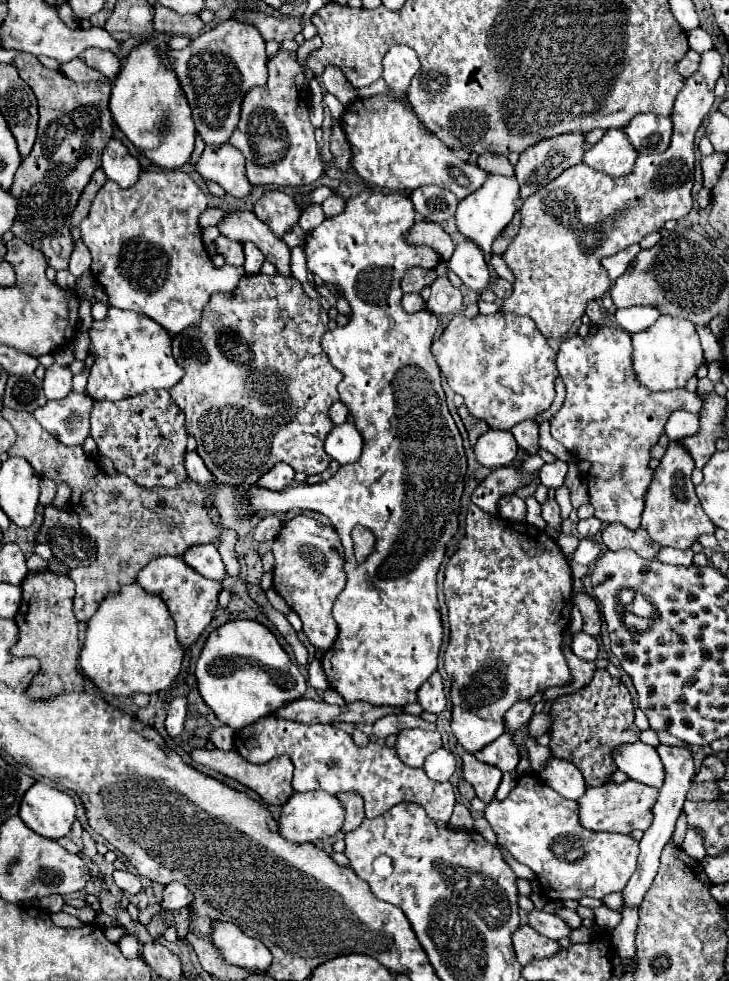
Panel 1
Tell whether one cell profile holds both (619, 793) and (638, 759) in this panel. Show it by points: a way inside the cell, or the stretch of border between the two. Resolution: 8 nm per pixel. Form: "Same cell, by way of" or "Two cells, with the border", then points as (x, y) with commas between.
Two cells, with the border (629, 779), (636, 780), (641, 784), (652, 786), (653, 788), (659, 789)

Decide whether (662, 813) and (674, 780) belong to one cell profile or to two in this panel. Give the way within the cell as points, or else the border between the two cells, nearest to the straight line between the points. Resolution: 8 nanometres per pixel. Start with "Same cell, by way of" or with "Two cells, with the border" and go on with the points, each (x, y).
Same cell, by way of (666, 797)

